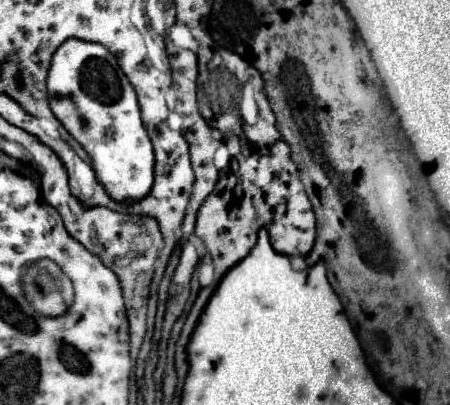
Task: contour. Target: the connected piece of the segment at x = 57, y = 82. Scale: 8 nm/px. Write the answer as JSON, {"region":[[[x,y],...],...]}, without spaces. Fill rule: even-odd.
{"region":[[[72,38],[56,50],[50,72],[48,72],[48,102],[50,102],[54,116],[62,122],[62,126],[74,136],[74,140],[90,156],[96,178],[112,200],[130,204],[130,202],[140,202],[148,196],[154,184],[152,142],[142,124],[140,104],[138,104],[132,84],[120,70],[116,58],[102,44],[92,44],[92,42],[82,42],[82,40]]]}

